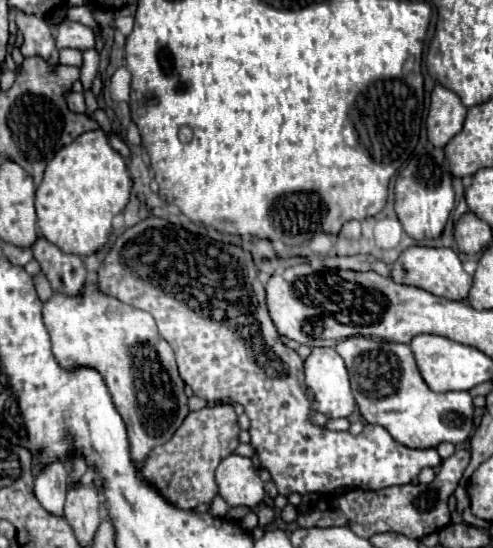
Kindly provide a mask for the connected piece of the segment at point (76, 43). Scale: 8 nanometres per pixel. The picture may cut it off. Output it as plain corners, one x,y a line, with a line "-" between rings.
62,20
56,26
56,46
58,48
76,48
88,50
94,48
94,32
84,24

